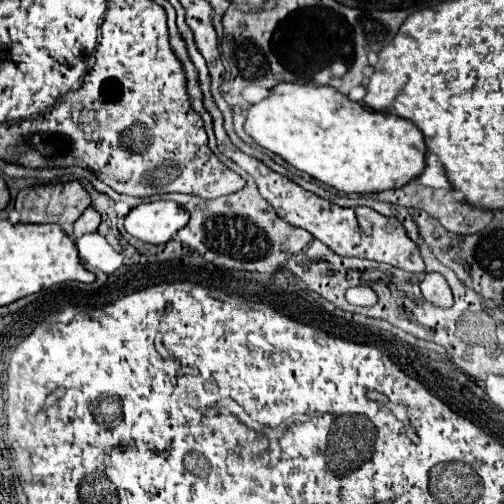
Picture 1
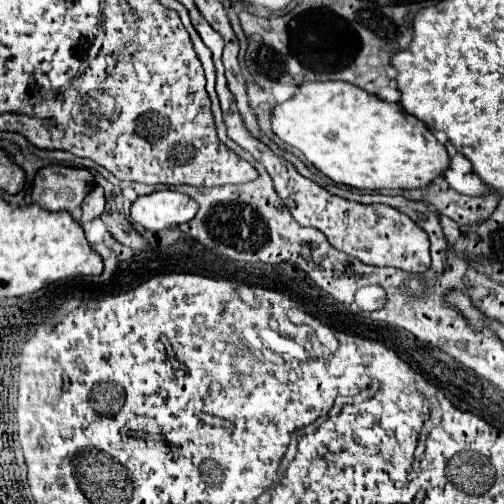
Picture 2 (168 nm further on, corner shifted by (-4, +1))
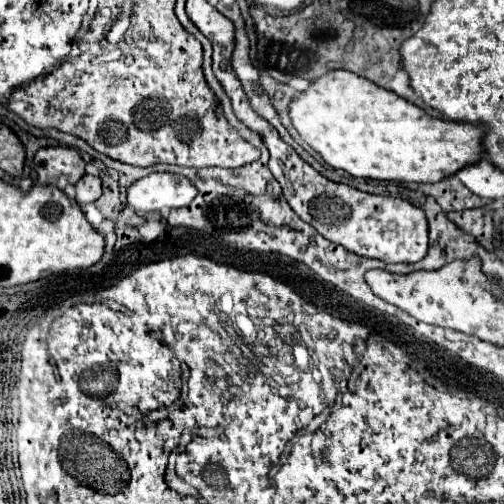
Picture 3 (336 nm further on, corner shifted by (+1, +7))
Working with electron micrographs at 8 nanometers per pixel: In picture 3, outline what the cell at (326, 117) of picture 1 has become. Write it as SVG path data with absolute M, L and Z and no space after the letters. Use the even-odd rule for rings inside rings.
M336 69L318 77L308 91L300 93L290 103L290 117L302 139L310 147L314 147L328 165L332 165L334 169L344 169L354 177L404 181L404 183L406 181L434 183L440 181L442 177L456 175L460 169L484 157L482 147L484 129L480 129L476 123L430 117L422 107L406 101L394 91L378 87L376 83L344 69Z

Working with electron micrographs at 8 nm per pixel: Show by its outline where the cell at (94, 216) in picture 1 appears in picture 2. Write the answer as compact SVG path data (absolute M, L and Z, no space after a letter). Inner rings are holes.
M95 187L95 191L91 191L91 195L87 195L87 199L83 201L83 223L97 219L103 209L105 209L105 195L103 195L103 187Z

